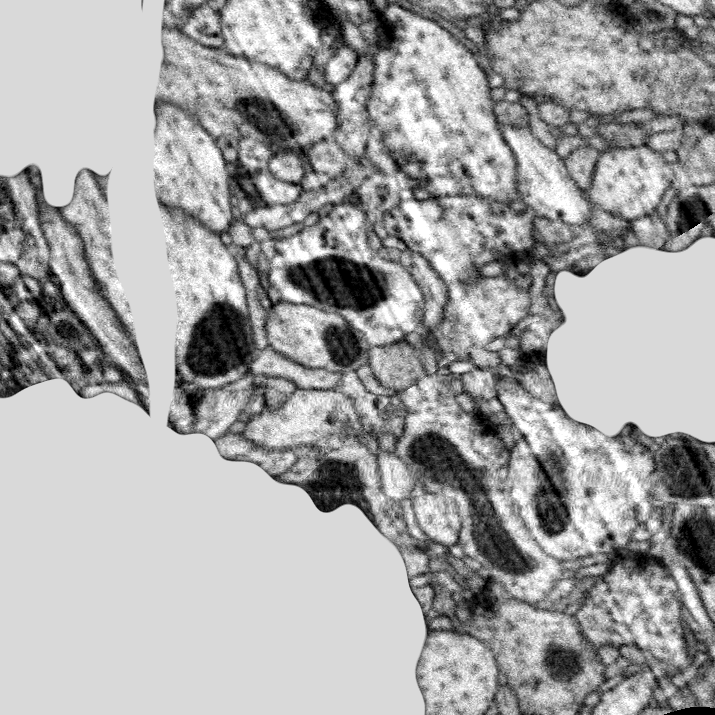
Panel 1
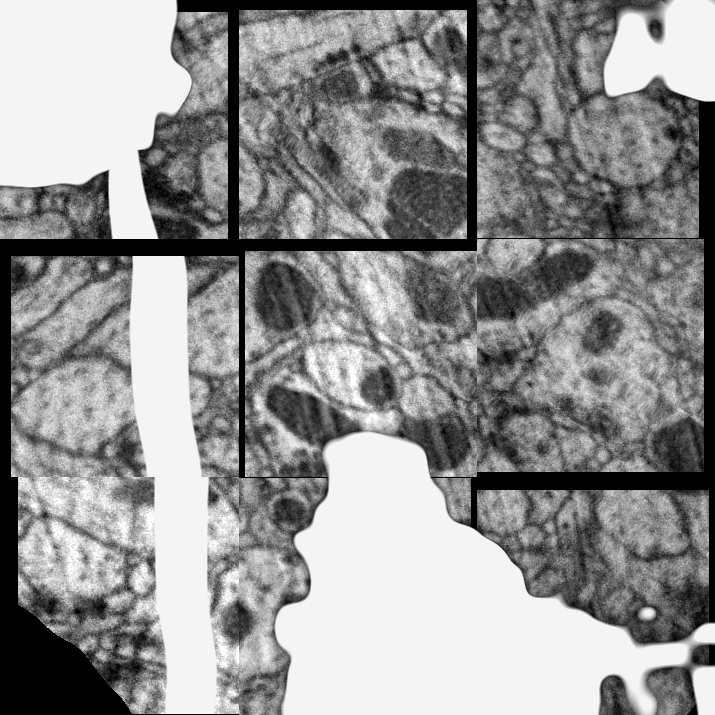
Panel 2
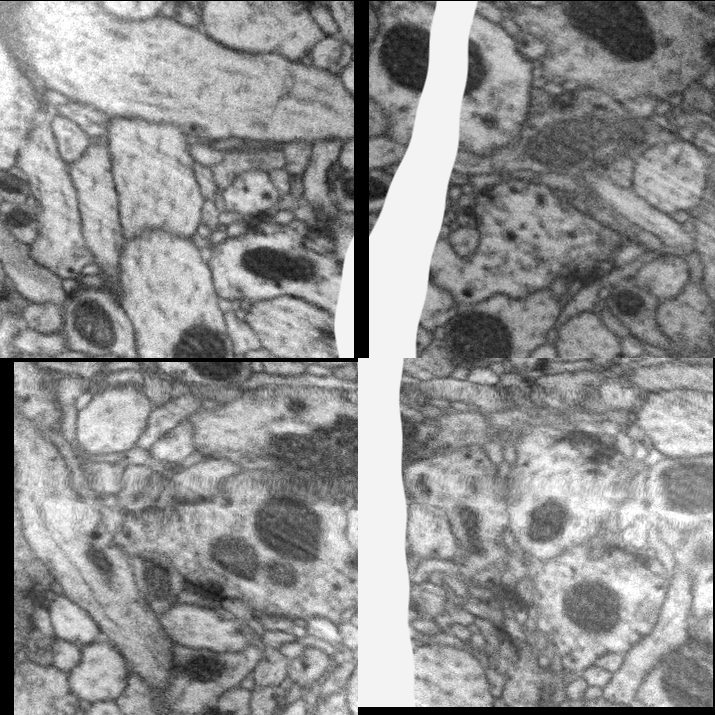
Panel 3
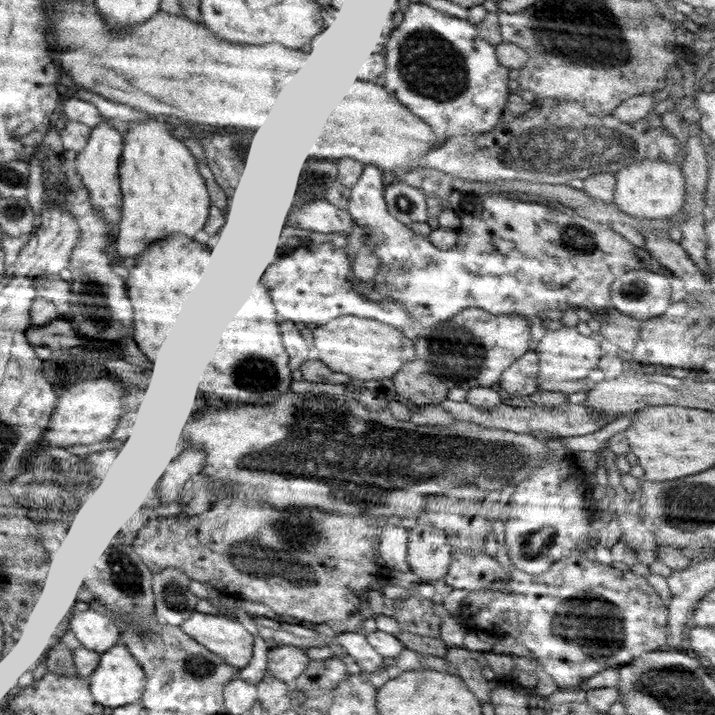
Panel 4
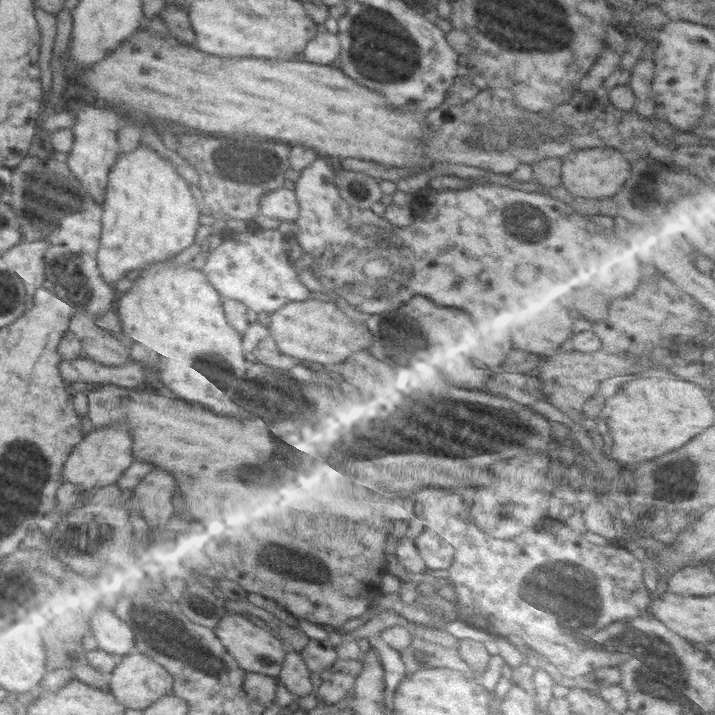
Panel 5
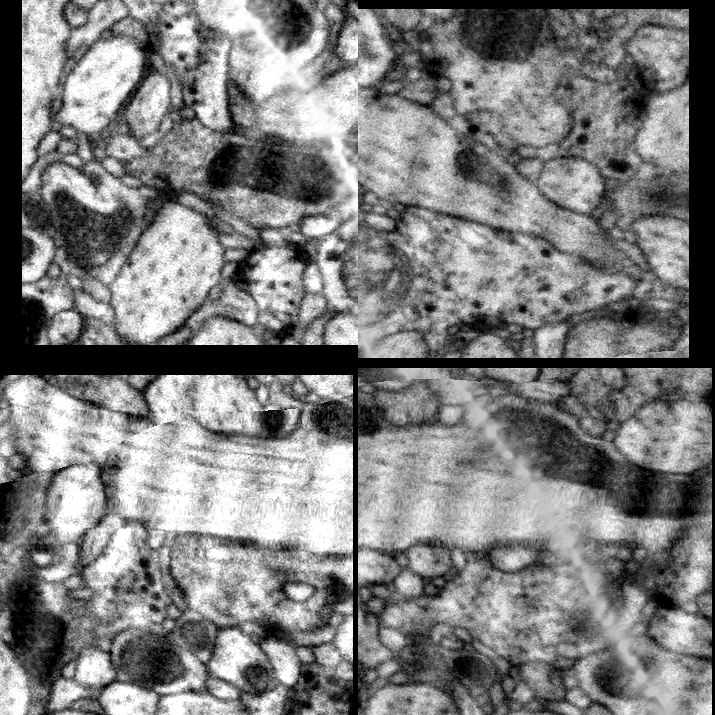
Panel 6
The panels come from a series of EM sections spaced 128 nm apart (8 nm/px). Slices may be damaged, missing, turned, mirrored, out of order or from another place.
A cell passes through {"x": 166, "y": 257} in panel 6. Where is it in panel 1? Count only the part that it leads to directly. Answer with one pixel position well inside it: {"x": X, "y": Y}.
{"x": 177, "y": 164}

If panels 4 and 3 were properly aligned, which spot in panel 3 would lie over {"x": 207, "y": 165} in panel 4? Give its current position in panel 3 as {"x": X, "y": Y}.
{"x": 200, "y": 176}

